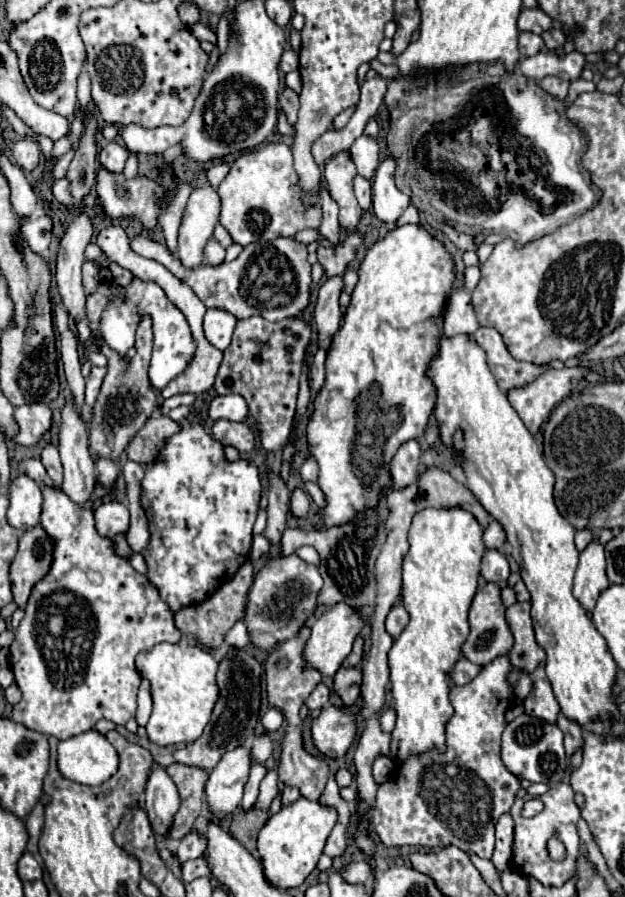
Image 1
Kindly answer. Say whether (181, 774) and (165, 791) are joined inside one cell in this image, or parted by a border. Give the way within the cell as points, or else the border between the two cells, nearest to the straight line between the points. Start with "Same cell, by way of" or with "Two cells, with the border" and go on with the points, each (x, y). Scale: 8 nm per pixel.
Two cells, with the border (165, 837), (168, 833), (168, 828), (172, 825), (173, 817), (180, 807), (180, 795), (175, 782), (167, 773), (167, 763)

